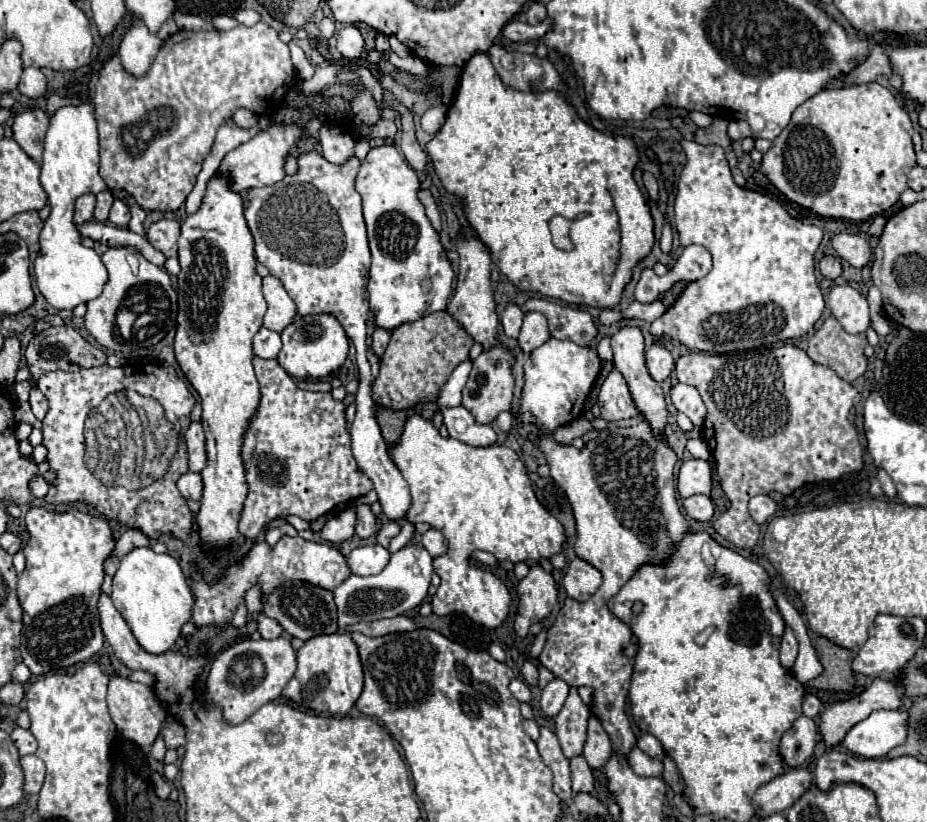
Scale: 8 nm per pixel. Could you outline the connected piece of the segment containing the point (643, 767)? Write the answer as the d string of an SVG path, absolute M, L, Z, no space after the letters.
M638 746L630 750L628 762L638 776L660 776L662 774L662 760L644 754Z

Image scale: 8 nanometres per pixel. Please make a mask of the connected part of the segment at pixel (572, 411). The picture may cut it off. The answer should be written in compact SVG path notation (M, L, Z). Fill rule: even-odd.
M550 338L530 354L524 366L524 390L520 406L520 434L536 436L540 430L554 432L556 428L576 420L584 412L584 400L600 372L602 360L590 346L576 346L574 342L562 342Z

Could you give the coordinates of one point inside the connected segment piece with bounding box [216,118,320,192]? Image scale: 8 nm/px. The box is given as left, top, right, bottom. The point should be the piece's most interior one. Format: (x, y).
(259, 162)

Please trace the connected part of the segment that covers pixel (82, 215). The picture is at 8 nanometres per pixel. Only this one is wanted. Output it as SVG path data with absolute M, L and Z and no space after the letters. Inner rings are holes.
M94 194L80 196L74 206L76 206L76 208L74 208L74 224L84 224L84 222L92 220L94 206L96 206L96 196L94 196Z

